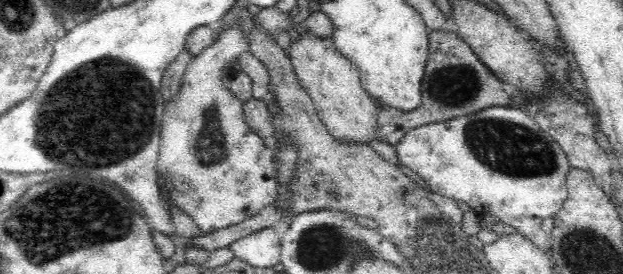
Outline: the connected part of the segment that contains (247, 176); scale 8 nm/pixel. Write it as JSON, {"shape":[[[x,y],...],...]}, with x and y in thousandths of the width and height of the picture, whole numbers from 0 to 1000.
{"shape":[[[380,95],[356,106],[347,150],[324,193],[310,204],[286,347],[266,376],[257,485],[252,588],[255,646],[265,653],[273,737],[307,788],[323,850],[387,814],[409,785],[446,715],[448,650],[440,547],[429,540],[413,485],[401,474],[390,409],[390,376],[376,354],[356,296],[356,255],[401,179],[401,161]]]}

